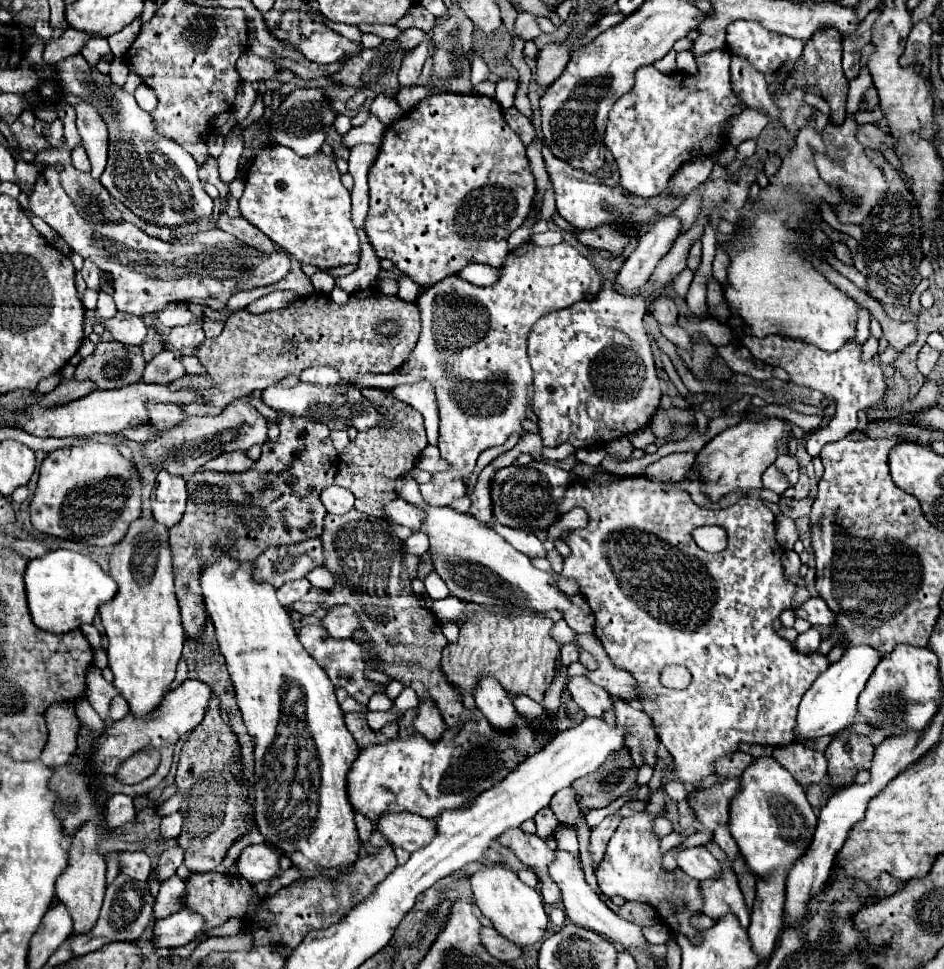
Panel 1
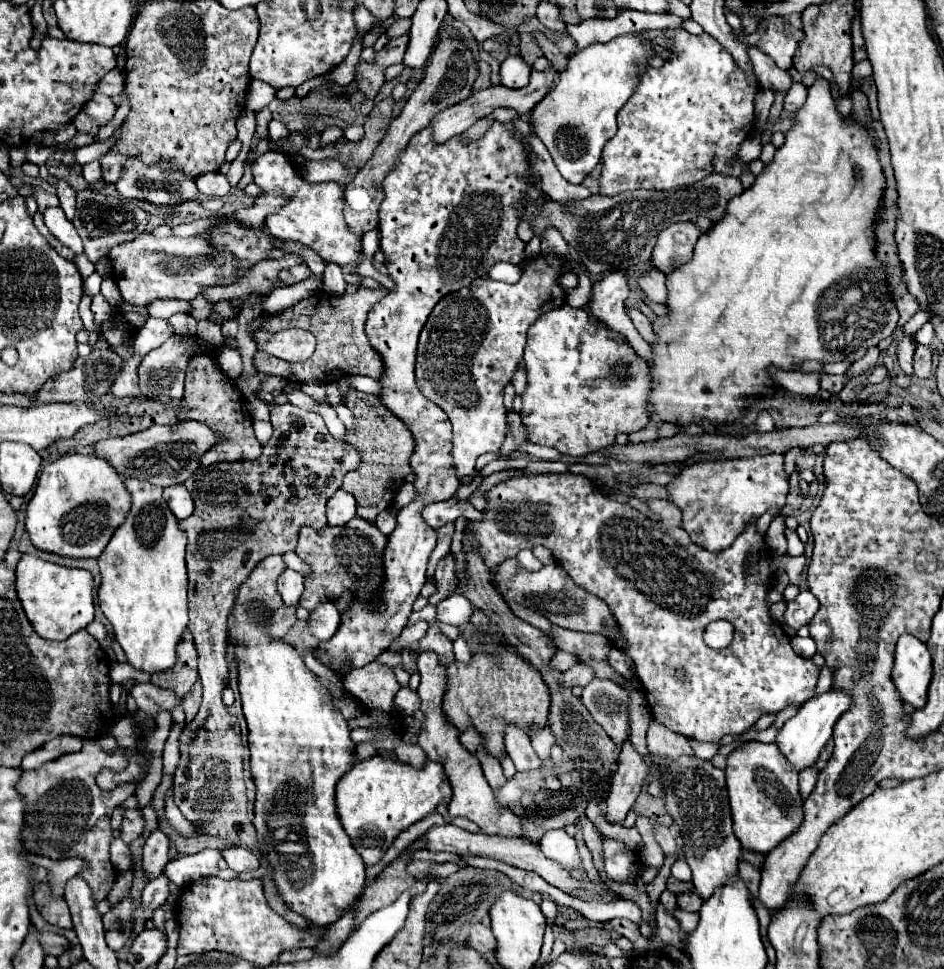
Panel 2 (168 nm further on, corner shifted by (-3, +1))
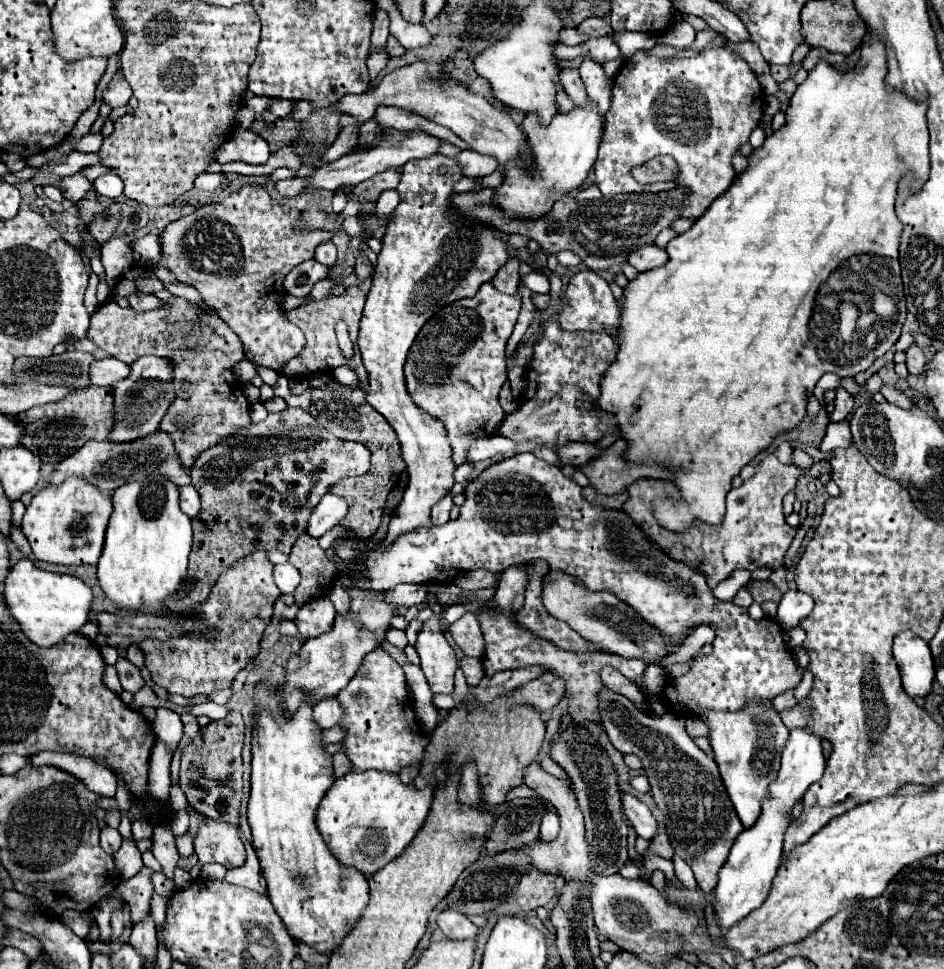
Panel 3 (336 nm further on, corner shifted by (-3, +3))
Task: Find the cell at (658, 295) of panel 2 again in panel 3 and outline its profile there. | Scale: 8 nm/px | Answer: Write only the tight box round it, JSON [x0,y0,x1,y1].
[629,243,667,271]

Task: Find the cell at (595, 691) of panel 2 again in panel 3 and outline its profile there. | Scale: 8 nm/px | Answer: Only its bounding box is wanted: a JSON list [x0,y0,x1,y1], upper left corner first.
[599,689,745,893]

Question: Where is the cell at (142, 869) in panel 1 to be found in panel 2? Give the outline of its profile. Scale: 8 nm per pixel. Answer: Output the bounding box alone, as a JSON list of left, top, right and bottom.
[111,839,133,873]

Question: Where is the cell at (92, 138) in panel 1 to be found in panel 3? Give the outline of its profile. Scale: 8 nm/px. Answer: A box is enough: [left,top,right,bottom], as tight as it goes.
[103,77,133,109]

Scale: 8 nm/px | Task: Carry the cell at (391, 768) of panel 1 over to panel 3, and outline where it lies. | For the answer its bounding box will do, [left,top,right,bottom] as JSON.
[317,771,433,877]

